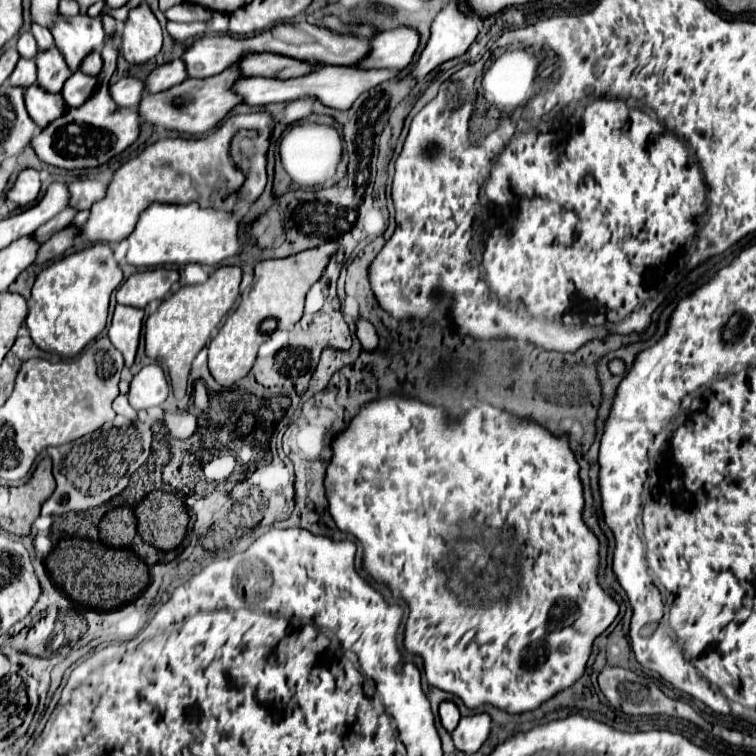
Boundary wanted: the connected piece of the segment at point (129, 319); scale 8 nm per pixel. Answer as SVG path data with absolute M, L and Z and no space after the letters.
M119 304L115 306L115 314L113 314L113 320L109 326L109 340L123 354L127 368L131 368L137 348L139 348L143 316L145 314L141 308L119 306Z

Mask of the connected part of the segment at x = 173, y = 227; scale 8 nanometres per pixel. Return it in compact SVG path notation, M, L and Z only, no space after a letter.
M195 202L191 204L153 204L139 218L135 230L131 232L127 262L137 268L149 268L159 264L207 264L215 266L223 258L231 258L241 252L237 242L237 218L229 212L205 210Z

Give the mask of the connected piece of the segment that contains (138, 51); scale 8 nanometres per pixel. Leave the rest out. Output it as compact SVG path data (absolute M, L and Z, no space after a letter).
M141 4L129 12L129 18L121 30L121 38L123 58L131 64L145 64L159 54L163 30L147 4Z

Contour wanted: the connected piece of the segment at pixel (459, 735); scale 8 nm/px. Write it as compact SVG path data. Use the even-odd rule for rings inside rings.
M487 712L473 714L461 718L459 726L453 732L453 742L461 752L473 754L483 746L489 734L491 734L491 716Z

